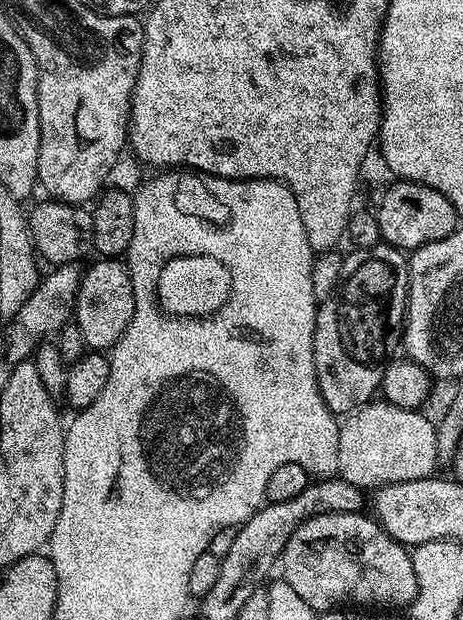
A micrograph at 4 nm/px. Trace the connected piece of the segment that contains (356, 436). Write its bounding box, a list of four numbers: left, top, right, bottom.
[337,400,437,478]

